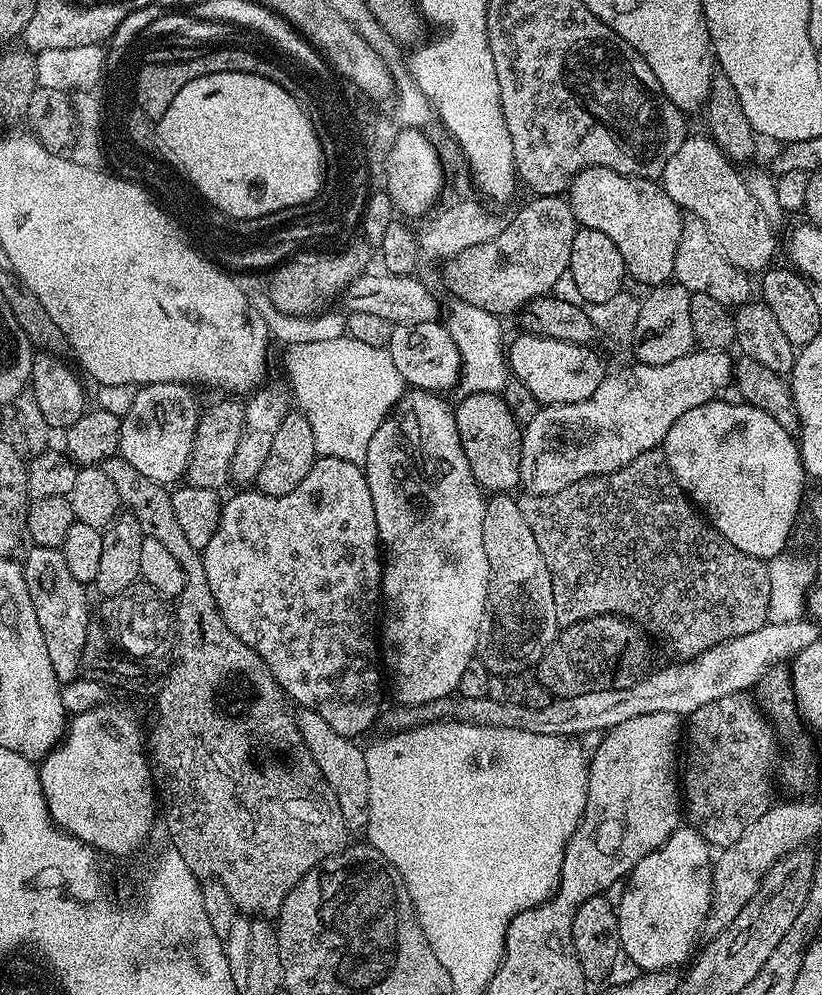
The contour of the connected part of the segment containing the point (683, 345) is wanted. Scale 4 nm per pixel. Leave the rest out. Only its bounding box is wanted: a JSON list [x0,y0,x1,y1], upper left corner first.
[630,282,697,366]

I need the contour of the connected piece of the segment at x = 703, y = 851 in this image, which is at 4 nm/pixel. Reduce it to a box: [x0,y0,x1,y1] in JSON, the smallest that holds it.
[616,826,714,973]

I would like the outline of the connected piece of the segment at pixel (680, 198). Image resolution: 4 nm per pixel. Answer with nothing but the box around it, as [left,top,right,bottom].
[662,135,777,274]

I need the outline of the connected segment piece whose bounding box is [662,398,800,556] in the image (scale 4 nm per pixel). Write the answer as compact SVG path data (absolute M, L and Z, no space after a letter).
M717 398L710 404L703 404L694 410L686 410L686 414L682 414L682 418L678 418L670 426L670 430L664 435L662 441L662 451L666 462L670 466L670 470L674 474L674 478L680 483L684 493L693 505L710 521L713 528L729 540L734 546L738 546L738 550L742 550L747 556L754 555L754 494L756 492L796 492L796 459L800 457L800 446L797 437L791 436L786 430L782 430L782 426L778 426L778 422L774 422L774 418L770 418L770 414L766 414L762 410L758 410L754 406L743 402L735 402L736 404L727 404L723 398Z

